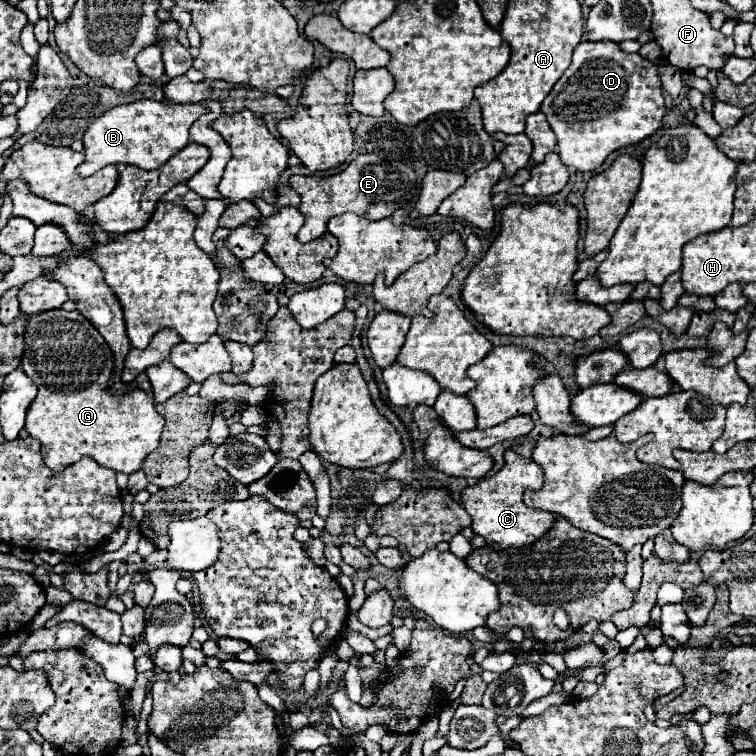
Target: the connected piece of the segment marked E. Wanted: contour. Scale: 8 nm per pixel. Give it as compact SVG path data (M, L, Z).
M359 154L349 166L333 176L291 176L289 184L301 196L299 212L305 216L305 224L297 234L299 242L311 242L327 230L327 220L345 212L361 214L369 220L381 220L391 216L405 202L419 194L419 184L413 168L397 160L383 160L377 154Z

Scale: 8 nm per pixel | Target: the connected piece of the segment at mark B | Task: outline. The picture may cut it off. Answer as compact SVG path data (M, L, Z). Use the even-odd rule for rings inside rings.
M137 100L115 106L85 130L85 162L77 172L91 176L109 164L135 164L141 170L155 170L189 144L189 128L205 112L207 106L203 104L173 104L169 100Z

